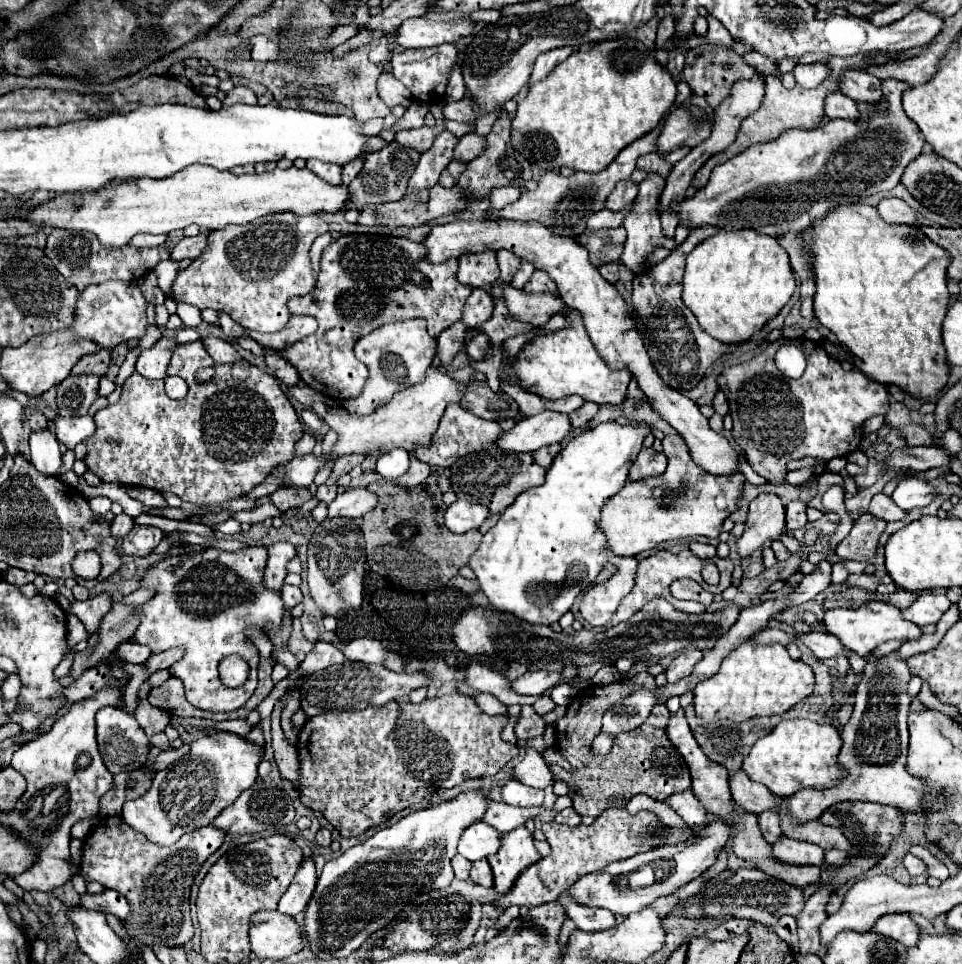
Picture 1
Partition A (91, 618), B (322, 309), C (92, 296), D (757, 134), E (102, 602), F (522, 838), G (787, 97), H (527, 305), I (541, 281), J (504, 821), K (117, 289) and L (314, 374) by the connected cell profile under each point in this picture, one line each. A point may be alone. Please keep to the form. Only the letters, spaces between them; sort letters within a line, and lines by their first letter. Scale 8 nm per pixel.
A E
B L
C K
D G
F
H
I
J

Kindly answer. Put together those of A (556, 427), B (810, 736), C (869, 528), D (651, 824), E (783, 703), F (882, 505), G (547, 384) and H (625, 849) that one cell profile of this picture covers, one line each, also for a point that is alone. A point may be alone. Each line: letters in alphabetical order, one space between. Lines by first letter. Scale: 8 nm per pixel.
A
B
C
D H
E
F
G

